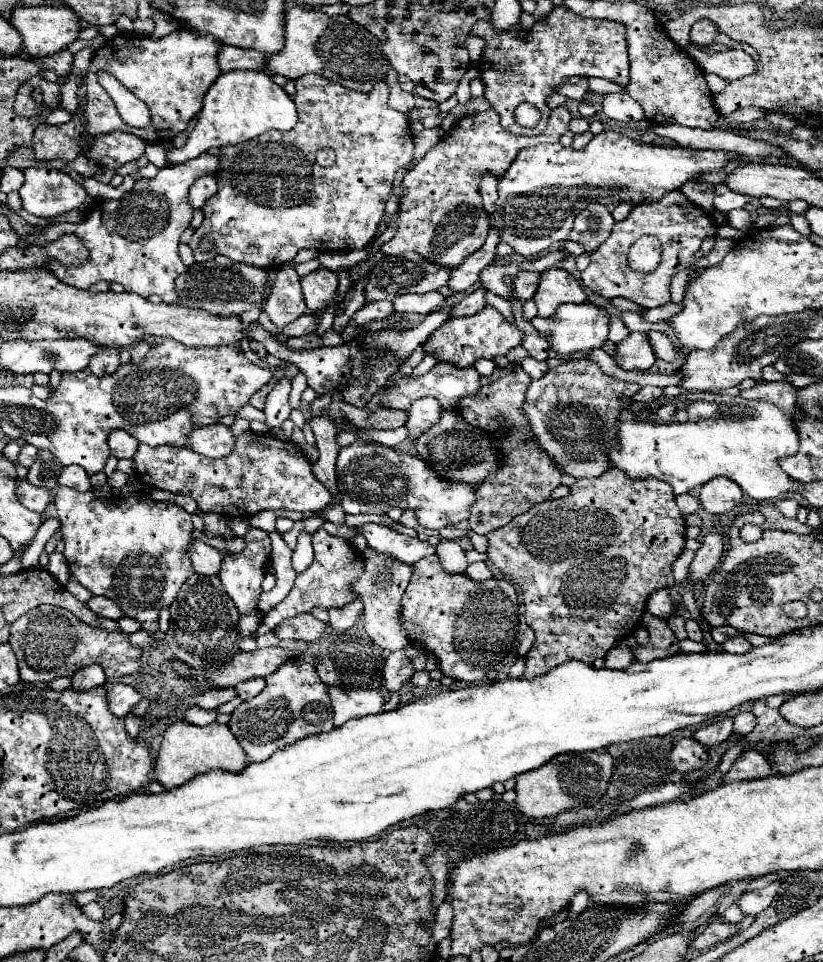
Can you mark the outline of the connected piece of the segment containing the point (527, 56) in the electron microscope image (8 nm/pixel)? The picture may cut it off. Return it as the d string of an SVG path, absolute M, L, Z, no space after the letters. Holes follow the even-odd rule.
M560 5L554 7L550 11L550 15L538 19L534 23L532 29L526 31L526 37L520 37L522 27L514 25L508 31L498 31L492 25L492 19L480 19L476 23L476 27L472 27L472 35L478 35L480 39L484 39L484 53L482 53L482 61L480 61L480 79L484 83L484 97L488 99L490 107L500 115L500 123L506 131L510 131L512 135L524 135L524 137L536 137L546 129L548 117L550 117L550 107L546 105L546 97L550 97L552 93L556 93L556 89L564 83L568 83L568 79L572 75L588 75L588 77L604 77L622 85L628 85L628 43L626 43L626 25L618 23L618 21L606 21L606 19L588 19L588 17L580 17L576 13L572 13L568 7ZM520 103L532 103L540 109L542 119L534 129L524 129L520 125L514 123L514 109Z

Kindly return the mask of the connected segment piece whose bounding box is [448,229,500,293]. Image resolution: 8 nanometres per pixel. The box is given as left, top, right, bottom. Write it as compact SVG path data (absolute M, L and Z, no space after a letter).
M491 229L484 245L476 253L472 253L470 257L466 257L462 265L458 265L456 269L452 269L450 279L448 279L448 287L454 293L468 291L470 287L476 285L480 271L490 265L497 256L497 246L500 243L499 236L498 231Z

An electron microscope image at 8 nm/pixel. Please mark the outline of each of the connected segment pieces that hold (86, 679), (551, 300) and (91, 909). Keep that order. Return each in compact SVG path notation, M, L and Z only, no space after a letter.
M98 663L88 665L88 667L84 667L72 675L72 689L76 689L76 691L78 689L88 691L88 689L104 685L104 683L106 683L106 675L104 675L102 665L98 665Z
M552 267L540 275L540 283L532 299L538 307L538 315L550 317L562 303L584 303L586 293L566 269Z
M88 903L82 907L82 913L92 919L92 921L100 921L104 917L104 909L98 905L98 903Z

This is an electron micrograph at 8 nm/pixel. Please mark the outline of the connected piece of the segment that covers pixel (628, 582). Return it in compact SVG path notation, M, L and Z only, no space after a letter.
M608 469L606 473L602 473L600 477L592 477L592 479L576 479L576 483L570 487L570 495L562 497L562 499L548 499L542 501L534 507L530 507L526 513L514 517L508 525L490 531L488 537L488 559L492 561L494 567L498 567L508 579L512 579L524 595L524 605L526 605L526 621L528 625L536 631L536 641L532 645L532 649L526 653L524 661L526 661L526 669L524 669L524 679L534 679L534 677L542 677L544 673L548 673L550 669L554 669L560 663L578 659L586 665L592 665L594 669L602 669L604 667L604 659L608 649L614 647L616 641L620 641L624 635L632 633L638 625L640 619L644 615L646 609L646 599L650 597L652 591L662 589L662 587L670 587L674 585L674 577L672 577L672 563L676 561L676 557L682 553L686 537L686 521L684 515L680 513L678 505L676 505L676 497L672 493L672 487L664 481L658 479L646 479L640 483L630 483L630 479L624 479L620 475L620 471L612 471Z

